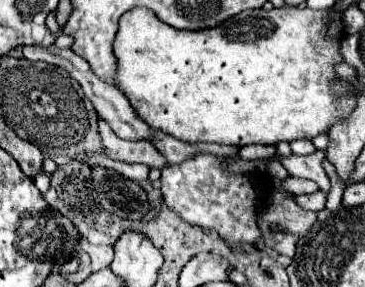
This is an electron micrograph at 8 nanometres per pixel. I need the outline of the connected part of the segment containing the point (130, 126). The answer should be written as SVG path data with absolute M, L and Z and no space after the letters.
M28 46L28 48L24 48L24 58L26 58L26 60L32 60L32 62L42 60L42 62L48 62L48 64L54 64L54 66L64 68L64 70L82 86L86 98L94 104L98 116L100 116L102 120L106 120L106 122L110 124L110 128L112 128L120 138L124 138L124 140L148 140L150 128L148 128L148 124L134 112L134 108L130 106L128 98L126 98L118 88L104 84L104 82L92 72L90 64L84 62L84 58L76 56L72 50L60 50L60 48L56 48L56 46L48 46L48 48Z

